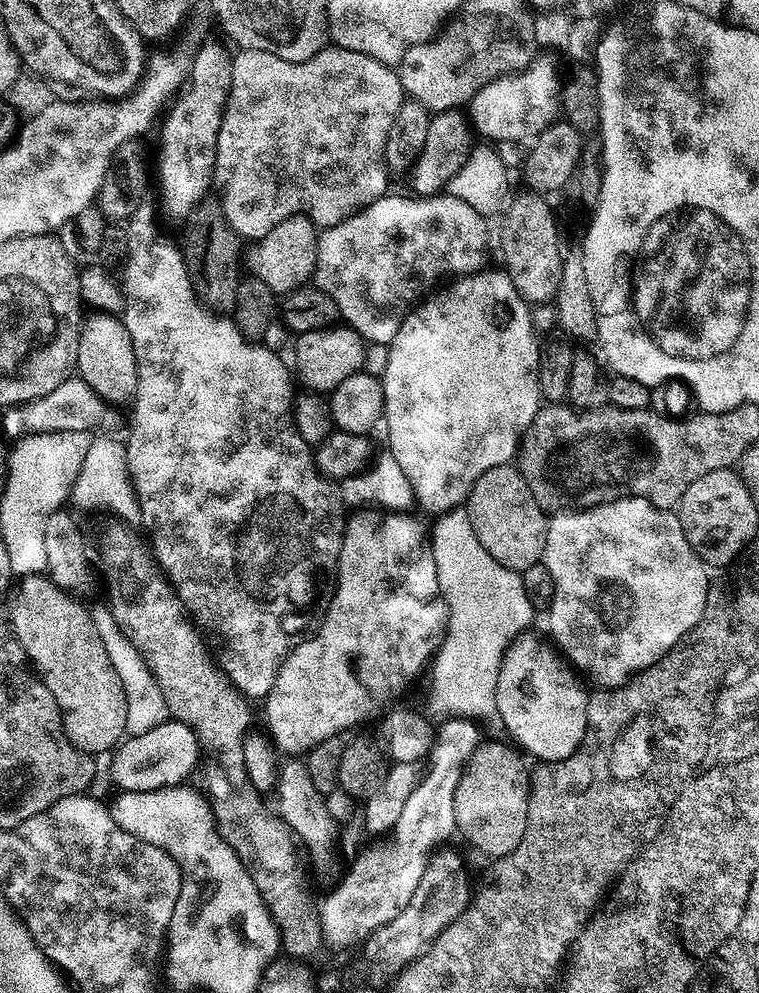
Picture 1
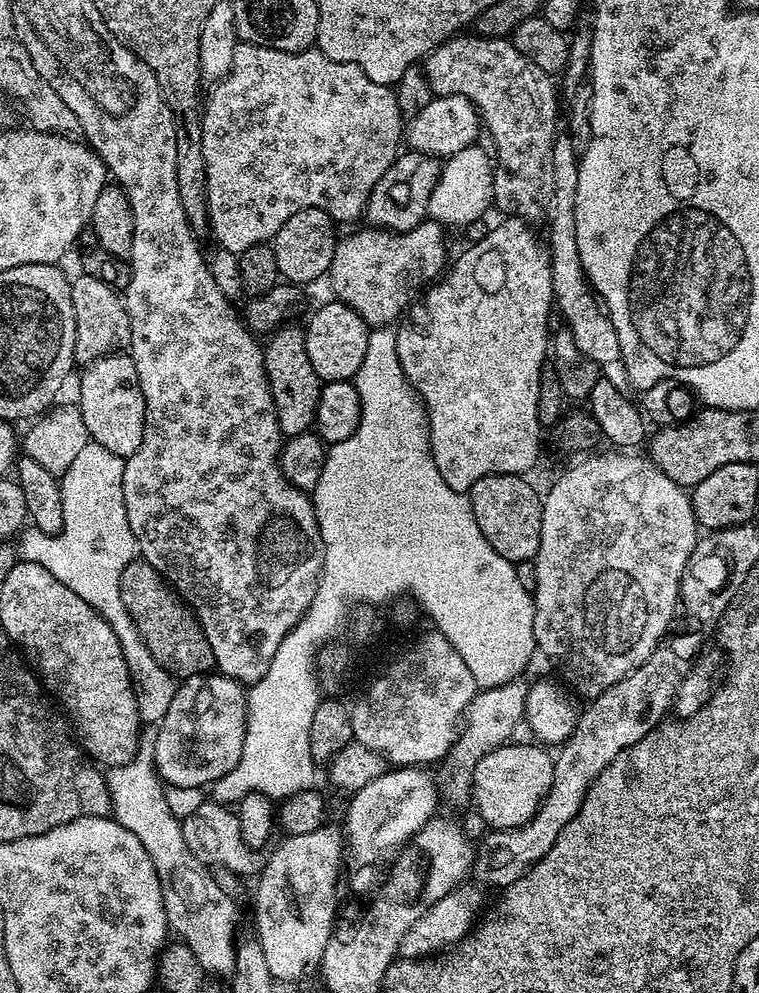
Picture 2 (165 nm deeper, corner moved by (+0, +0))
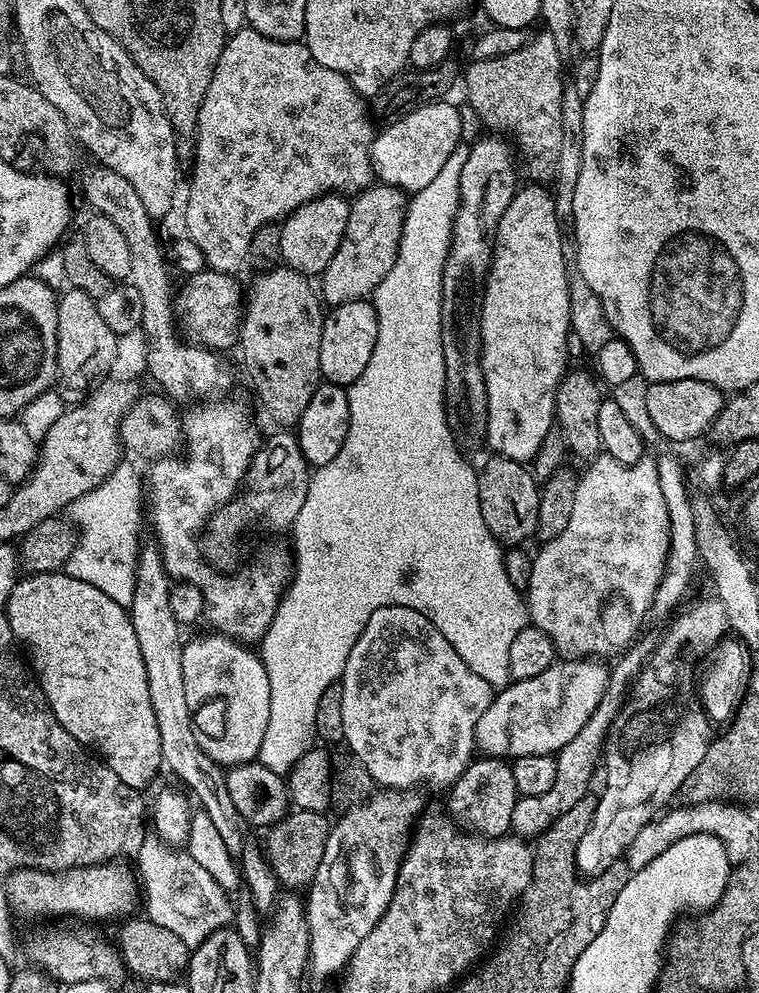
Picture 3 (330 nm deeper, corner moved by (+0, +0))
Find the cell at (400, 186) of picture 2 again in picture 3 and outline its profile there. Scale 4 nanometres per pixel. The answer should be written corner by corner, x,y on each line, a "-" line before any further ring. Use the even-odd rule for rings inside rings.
379,182
365,188
363,192
359,193
349,203
346,234
342,234
342,242
338,246
338,254
334,254
334,258
330,258
330,266
326,266
326,270
321,272
318,277
318,283
320,283
320,288
318,284
318,292
325,305
335,306
344,304
347,300
363,300
371,297
372,291
379,286
382,278
386,278
386,274
390,274
390,270
396,261
398,246
402,238
405,207
405,193
390,184

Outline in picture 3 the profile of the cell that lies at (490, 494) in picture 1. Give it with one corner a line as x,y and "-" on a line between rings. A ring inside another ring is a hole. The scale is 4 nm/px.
489,455
484,465
479,465
476,481
478,482
478,498
482,506
482,518
486,518
486,526
490,534
504,546
520,546
523,540
532,540
538,526
538,506
540,505
541,485
535,476
521,461
511,460
505,456

